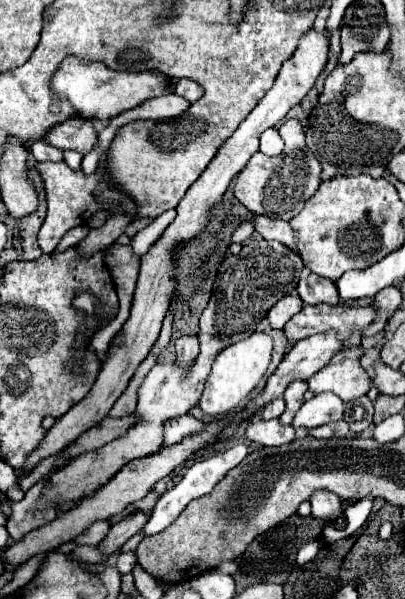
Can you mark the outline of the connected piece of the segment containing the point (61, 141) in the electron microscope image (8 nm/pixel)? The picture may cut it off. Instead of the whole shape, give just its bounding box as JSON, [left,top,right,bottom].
[43,118,97,154]

